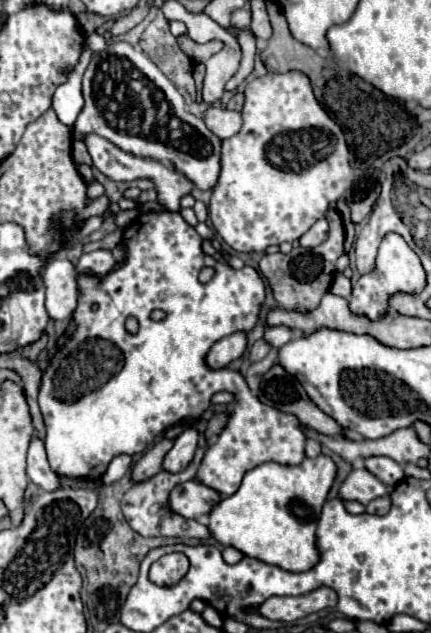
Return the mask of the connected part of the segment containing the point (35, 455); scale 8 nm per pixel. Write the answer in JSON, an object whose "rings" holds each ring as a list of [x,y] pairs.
{"rings":[[[33,435],[27,451],[27,477],[45,491],[53,491],[59,487],[59,477],[51,471],[43,441],[37,435]]]}

